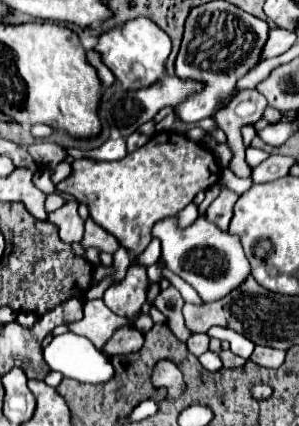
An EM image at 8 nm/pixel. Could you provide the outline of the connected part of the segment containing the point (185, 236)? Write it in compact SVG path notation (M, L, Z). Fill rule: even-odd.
M215 184L205 191L205 199L198 206L199 216L187 229L179 229L175 225L175 217L159 221L155 225L153 235L161 241L161 259L165 259L167 267L183 277L205 303L219 301L227 297L231 291L241 287L247 277L251 277L251 263L243 253L239 235L231 235L229 231L221 231L215 223L205 219L205 212L212 201L219 195L220 186Z

